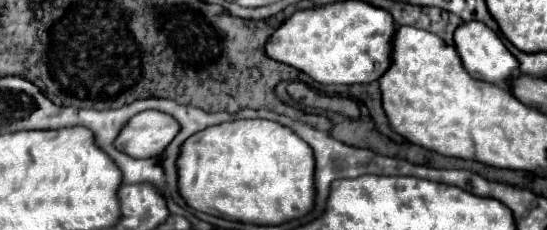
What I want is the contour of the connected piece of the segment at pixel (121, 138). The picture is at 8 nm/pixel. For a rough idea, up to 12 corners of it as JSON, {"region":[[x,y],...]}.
{"region":[[162,111],[128,119],[114,147],[136,159],[158,157],[178,123]]}

